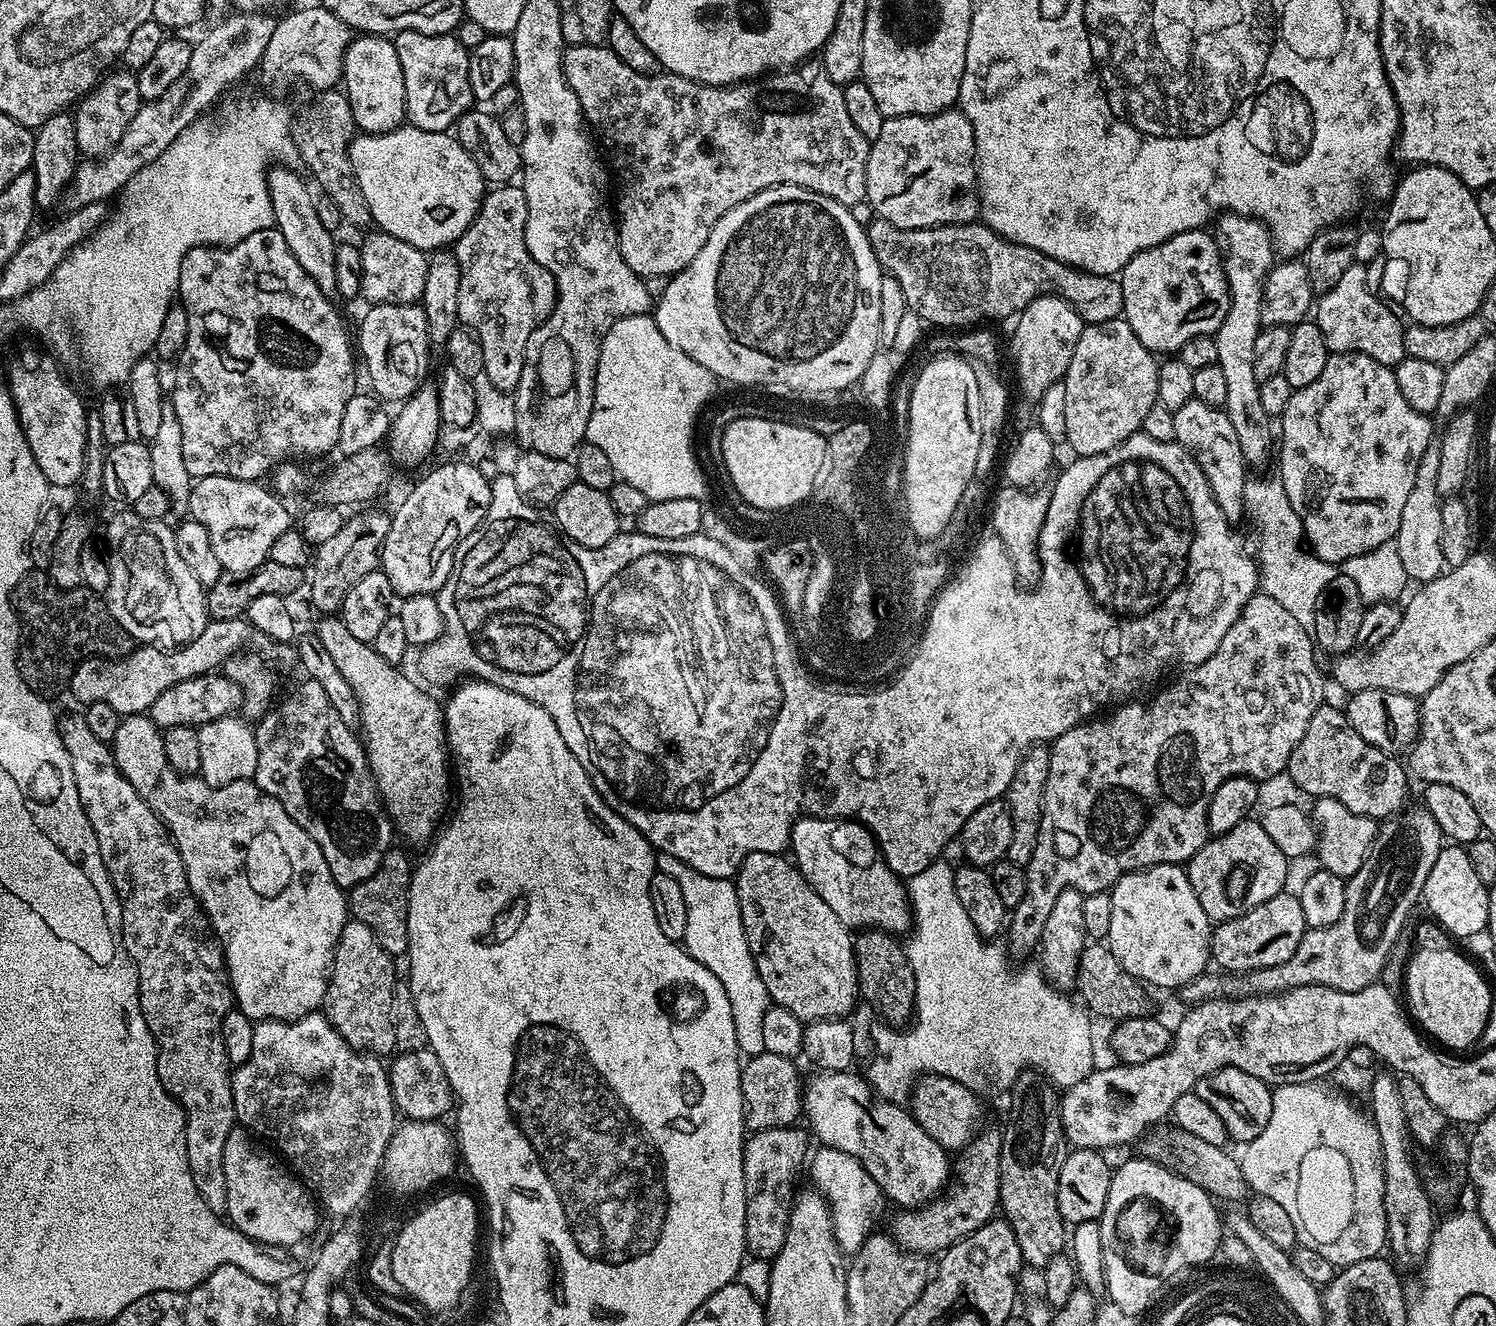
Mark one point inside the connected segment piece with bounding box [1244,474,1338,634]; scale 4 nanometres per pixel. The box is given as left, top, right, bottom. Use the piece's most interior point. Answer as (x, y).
(1290, 573)

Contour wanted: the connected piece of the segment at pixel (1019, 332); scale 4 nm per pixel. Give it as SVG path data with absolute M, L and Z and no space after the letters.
M1039 296L1030 302L1015 317L1016 329L1012 332L1012 364L1020 379L1020 388L1032 399L1039 402L1050 386L1059 384L1067 374L1070 360L1078 340L1085 328L1084 319L1076 313L1074 306L1066 303L1061 296Z

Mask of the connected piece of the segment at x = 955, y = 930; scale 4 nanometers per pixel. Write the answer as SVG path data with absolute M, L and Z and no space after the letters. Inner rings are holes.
M944 858L935 860L926 870L918 870L918 874L906 880L908 902L912 905L912 926L906 951L916 979L914 1023L907 1030L897 1030L884 1022L876 1022L873 1026L872 1057L866 1071L872 1091L883 1100L903 1105L922 1076L945 1076L973 1090L986 1087L988 1080L1000 1088L1011 1089L1021 1079L1023 1068L1037 1068L1041 1072L1037 1073L1049 1085L1060 1090L1074 1086L1074 1082L1082 1082L1082 1078L1094 1071L1089 1013L1068 997L1071 995L1054 988L1039 967L1020 968L1017 972L1008 968L1009 953L1005 945L989 942L981 936L966 915L962 902L958 902L954 868L946 861Z

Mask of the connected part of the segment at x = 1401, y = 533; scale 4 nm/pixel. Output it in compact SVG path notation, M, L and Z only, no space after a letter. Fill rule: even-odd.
M1439 443L1428 445L1422 462L1418 462L1418 474L1414 474L1414 487L1406 497L1406 506L1398 522L1394 542L1398 546L1398 555L1406 570L1409 581L1427 582L1445 571L1444 555L1440 549L1442 538L1442 497L1438 490L1438 461L1440 458ZM1416 580L1416 581L1415 581Z

